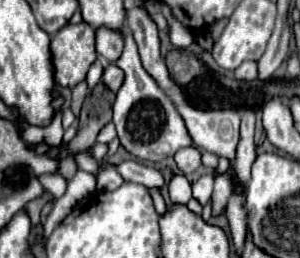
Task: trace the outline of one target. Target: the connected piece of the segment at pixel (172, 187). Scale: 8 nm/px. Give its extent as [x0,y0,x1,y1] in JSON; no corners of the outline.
[167,173,191,203]

